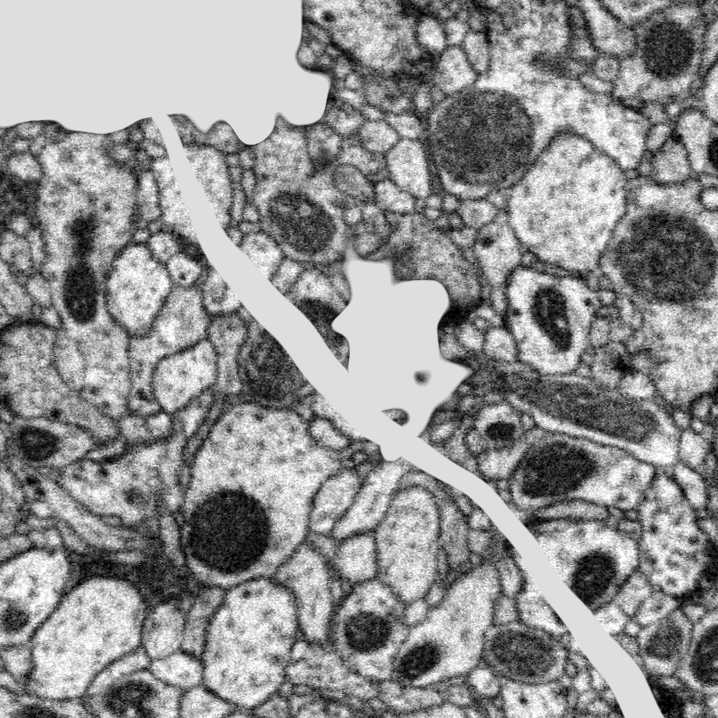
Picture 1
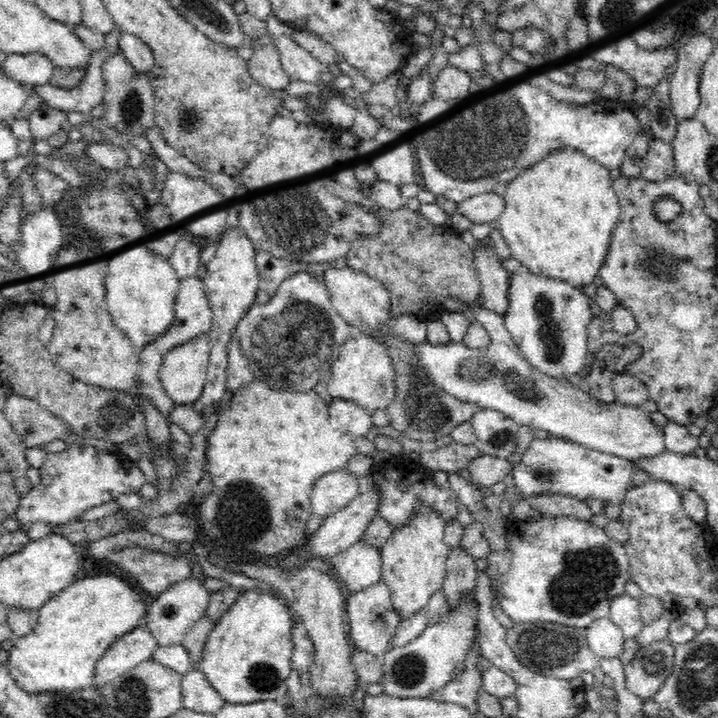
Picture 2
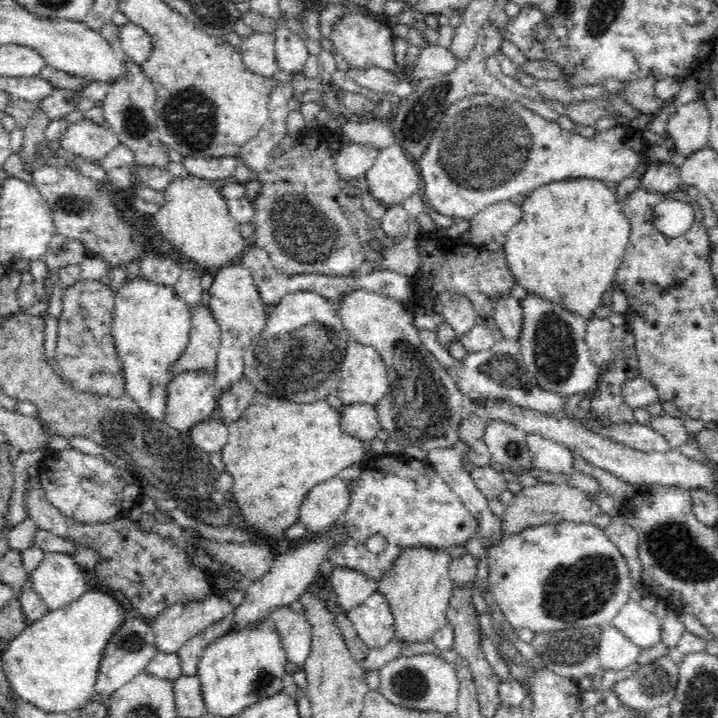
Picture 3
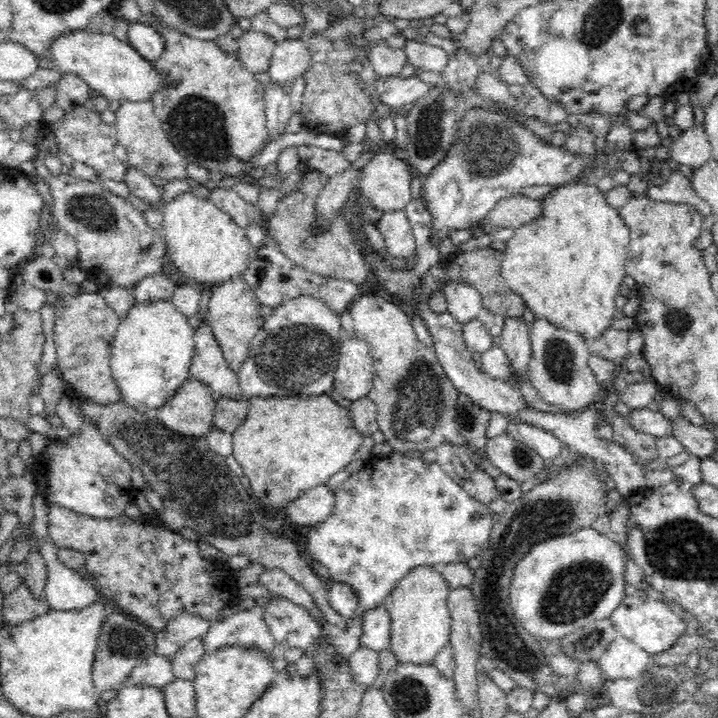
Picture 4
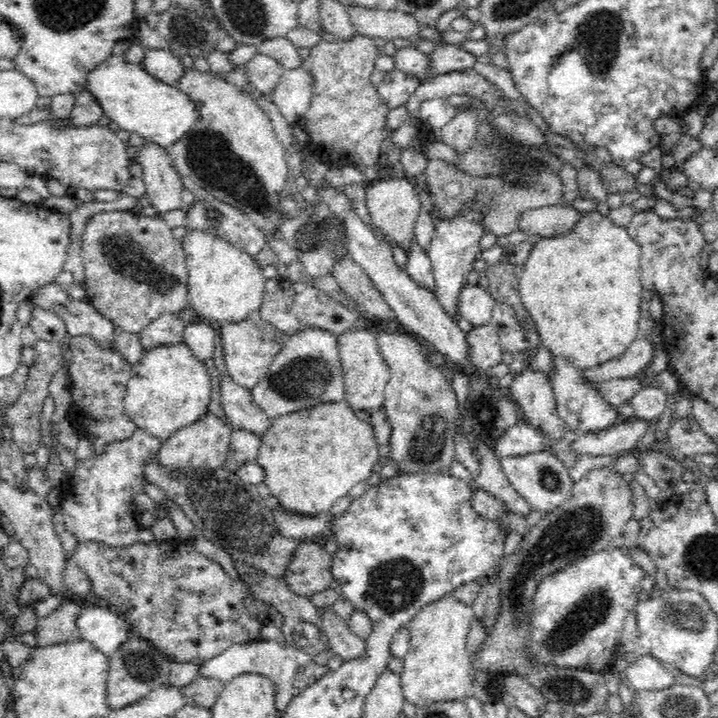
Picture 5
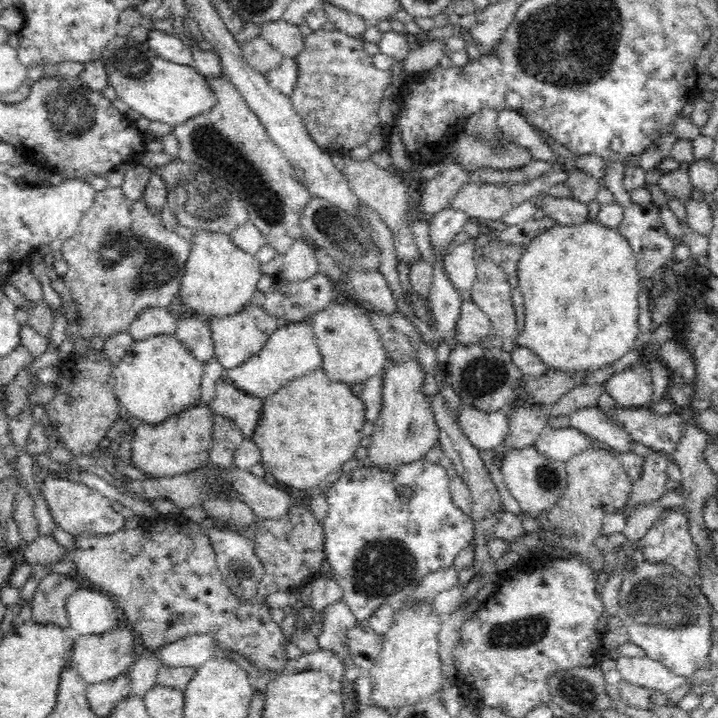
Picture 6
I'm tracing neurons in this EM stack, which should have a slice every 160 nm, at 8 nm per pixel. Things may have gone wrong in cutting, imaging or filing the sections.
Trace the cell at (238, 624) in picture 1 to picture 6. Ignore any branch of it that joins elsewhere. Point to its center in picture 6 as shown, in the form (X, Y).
(218, 701)

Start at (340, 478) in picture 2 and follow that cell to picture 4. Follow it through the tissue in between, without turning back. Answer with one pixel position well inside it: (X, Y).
(311, 508)

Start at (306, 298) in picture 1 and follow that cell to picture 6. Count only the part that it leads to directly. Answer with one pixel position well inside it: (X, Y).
(293, 352)

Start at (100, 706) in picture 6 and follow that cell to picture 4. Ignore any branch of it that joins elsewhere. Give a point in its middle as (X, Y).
(157, 672)

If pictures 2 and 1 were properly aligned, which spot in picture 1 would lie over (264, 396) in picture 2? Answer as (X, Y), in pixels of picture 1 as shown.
(255, 417)

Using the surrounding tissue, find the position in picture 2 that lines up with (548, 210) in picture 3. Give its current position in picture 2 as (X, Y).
(543, 199)

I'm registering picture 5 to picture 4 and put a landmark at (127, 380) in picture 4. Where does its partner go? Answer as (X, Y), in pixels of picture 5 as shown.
(141, 404)

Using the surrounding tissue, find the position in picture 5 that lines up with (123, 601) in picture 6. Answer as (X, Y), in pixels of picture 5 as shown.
(143, 625)

